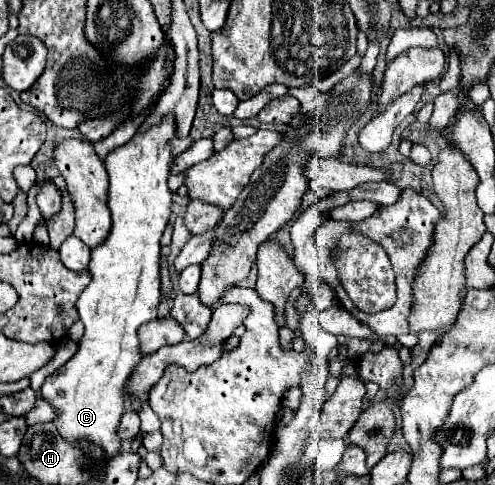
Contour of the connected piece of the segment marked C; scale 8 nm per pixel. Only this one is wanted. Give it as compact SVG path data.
M172 114L164 118L160 124L152 126L146 134L136 134L128 144L112 150L104 158L104 166L110 176L110 190L108 190L108 208L112 212L112 230L104 244L92 250L90 272L92 282L80 294L76 308L80 320L86 326L84 336L78 342L78 352L52 376L48 376L42 384L40 396L54 408L56 418L52 420L56 430L66 442L88 440L104 450L104 460L110 460L120 452L120 436L118 424L126 410L126 384L130 374L142 360L138 328L156 318L156 308L160 304L160 238L172 214L172 196L168 188L168 174L170 174L170 140L176 136L174 132Z

